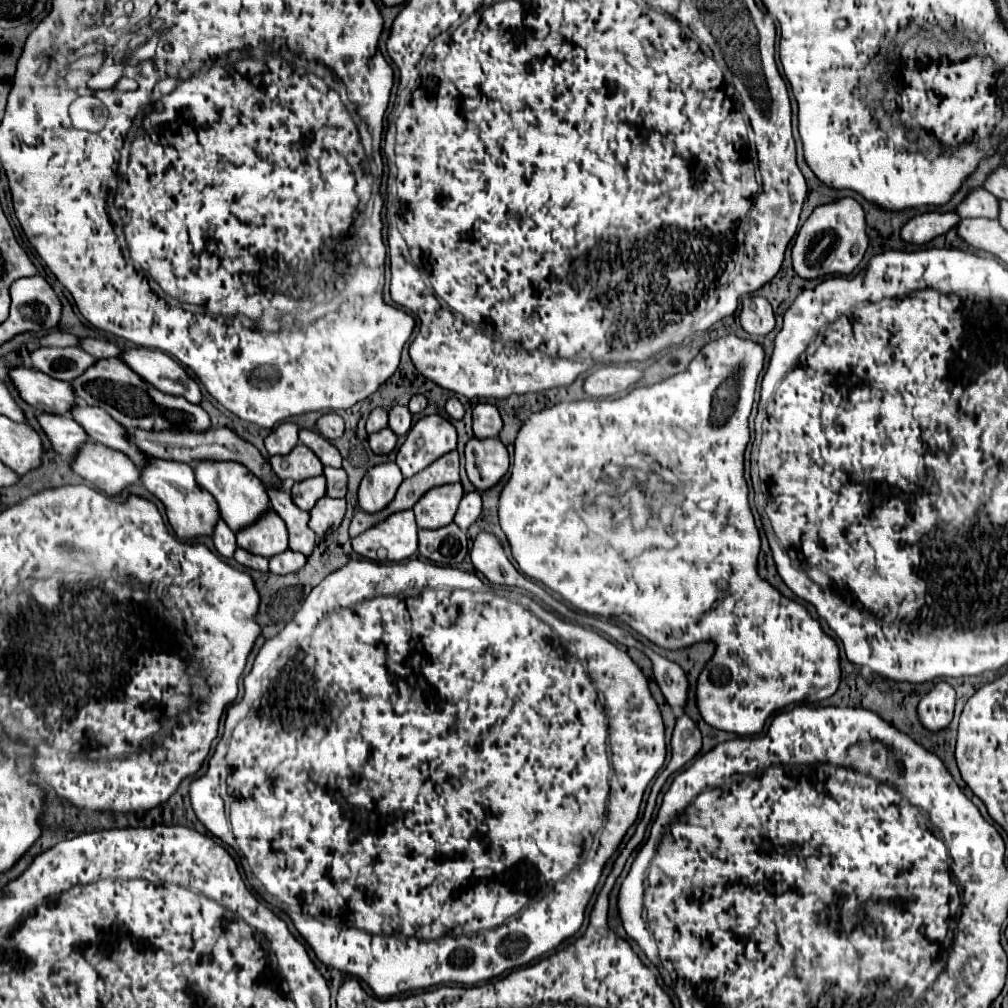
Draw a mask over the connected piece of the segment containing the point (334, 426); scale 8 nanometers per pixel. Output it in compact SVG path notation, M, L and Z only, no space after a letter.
M329 412L317 420L317 428L321 436L325 436L327 440L335 440L343 434L343 420L335 412Z

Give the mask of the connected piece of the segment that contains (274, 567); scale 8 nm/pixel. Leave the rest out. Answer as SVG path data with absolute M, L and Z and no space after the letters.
M287 548L285 552L269 558L269 570L273 574L289 574L289 572L297 572L299 568L303 568L305 564L305 556L301 552L295 552L291 548Z

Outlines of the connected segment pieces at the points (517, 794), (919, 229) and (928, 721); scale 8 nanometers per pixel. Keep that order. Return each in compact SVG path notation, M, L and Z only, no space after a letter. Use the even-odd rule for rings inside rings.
M351 560L343 568L335 570L333 576L327 576L317 588L313 588L313 592L305 598L303 606L293 616L293 620L283 628L283 632L277 634L275 638L267 640L261 646L261 650L257 652L253 670L244 678L244 690L245 688L261 688L261 696L259 696L255 708L247 714L245 720L241 720L237 724L237 728L227 726L227 730L225 730L224 727L223 736L218 742L213 756L209 759L209 772L203 778L199 778L191 784L191 802L193 802L195 814L213 836L223 840L231 848L235 848L235 840L237 840L241 852L249 860L249 866L251 866L255 878L265 886L265 890L269 894L277 896L287 906L285 912L293 918L295 928L299 930L303 940L311 946L315 956L323 964L333 966L335 970L353 974L359 980L367 982L379 998L387 998L387 996L393 996L393 994L399 994L399 992L407 992L411 988L429 988L429 986L437 986L437 984L443 984L443 982L459 982L459 984L475 986L479 982L487 982L487 980L497 978L497 976L501 976L509 970L515 970L515 968L521 968L521 966L533 962L535 958L555 950L563 940L573 936L583 924L585 906L593 896L593 890L595 890L597 880L601 876L603 864L613 854L613 850L619 846L619 842L623 840L629 826L635 822L637 812L639 812L639 804L643 800L643 792L645 792L647 784L653 780L653 776L657 774L657 770L665 762L665 728L663 728L659 706L649 692L649 686L647 686L647 680L645 680L643 672L627 656L627 652L619 650L613 642L609 642L607 638L603 638L601 634L597 634L593 630L585 630L579 625L567 623L557 618L553 612L546 611L544 607L533 602L530 598L527 598L527 608L525 608L525 606L521 606L517 602L511 602L505 596L497 594L491 586L485 586L474 573L465 572L453 566L423 562L423 560L409 560L409 562ZM429 630L433 630L433 640L425 640L427 634L431 636ZM607 742L609 742L609 748L611 748L611 770L609 770L609 764L607 764L607 760L609 760ZM225 778L227 778L227 792L233 798L231 814L227 814L225 800L221 798L221 788L225 786ZM601 824L603 824L603 830L601 830L599 848L595 852L595 858L591 862L587 862L585 858L587 858L587 852L591 848L593 834L601 828Z
M925 212L925 214L917 214L903 226L901 238L911 244L925 244L949 232L957 224L959 224L959 216L955 212Z
M939 682L931 692L927 692L921 698L917 706L917 716L927 730L939 732L951 724L953 708L955 708L955 690L947 682Z

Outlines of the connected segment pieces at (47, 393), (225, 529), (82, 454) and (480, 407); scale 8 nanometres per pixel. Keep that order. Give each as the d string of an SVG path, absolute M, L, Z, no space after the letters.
M15 366L9 370L9 378L19 392L19 398L39 412L67 414L73 406L73 388L69 382L55 380L35 368Z
M221 518L217 520L217 524L213 528L213 542L215 542L217 552L221 556L225 556L225 558L231 558L235 548L237 548L237 544L235 544L235 532Z
M91 440L77 448L69 466L75 474L109 496L119 494L125 486L139 480L139 470L127 454Z
M481 402L473 408L473 432L477 438L495 438L501 426L503 422L499 410L493 404Z

